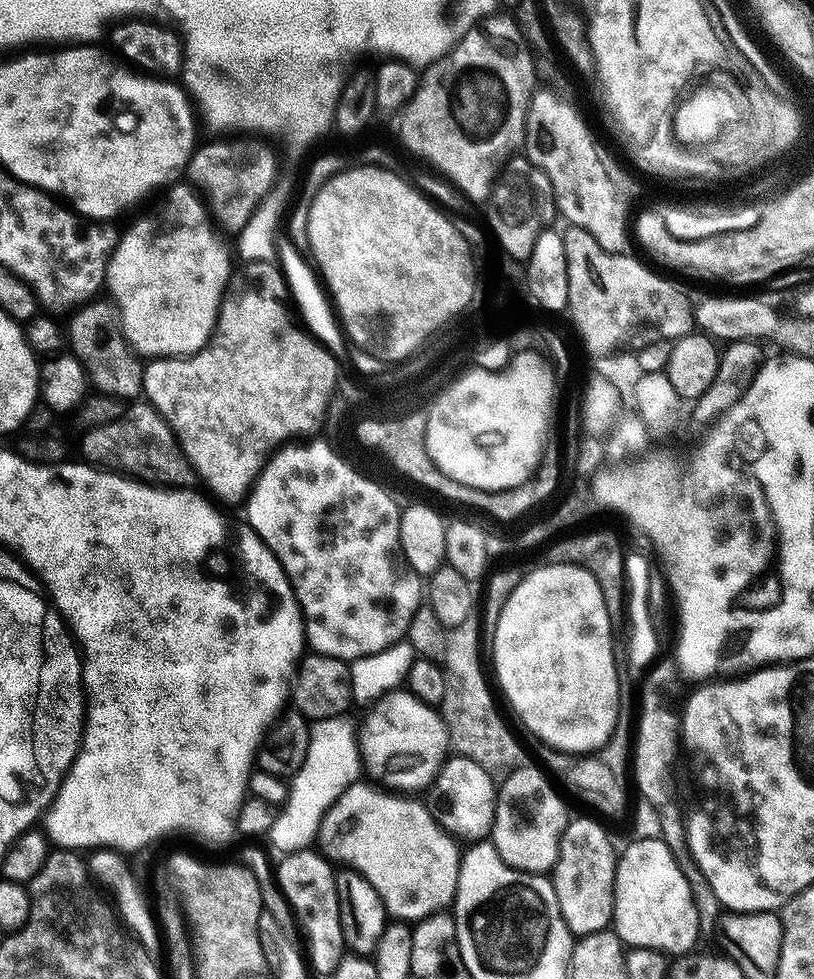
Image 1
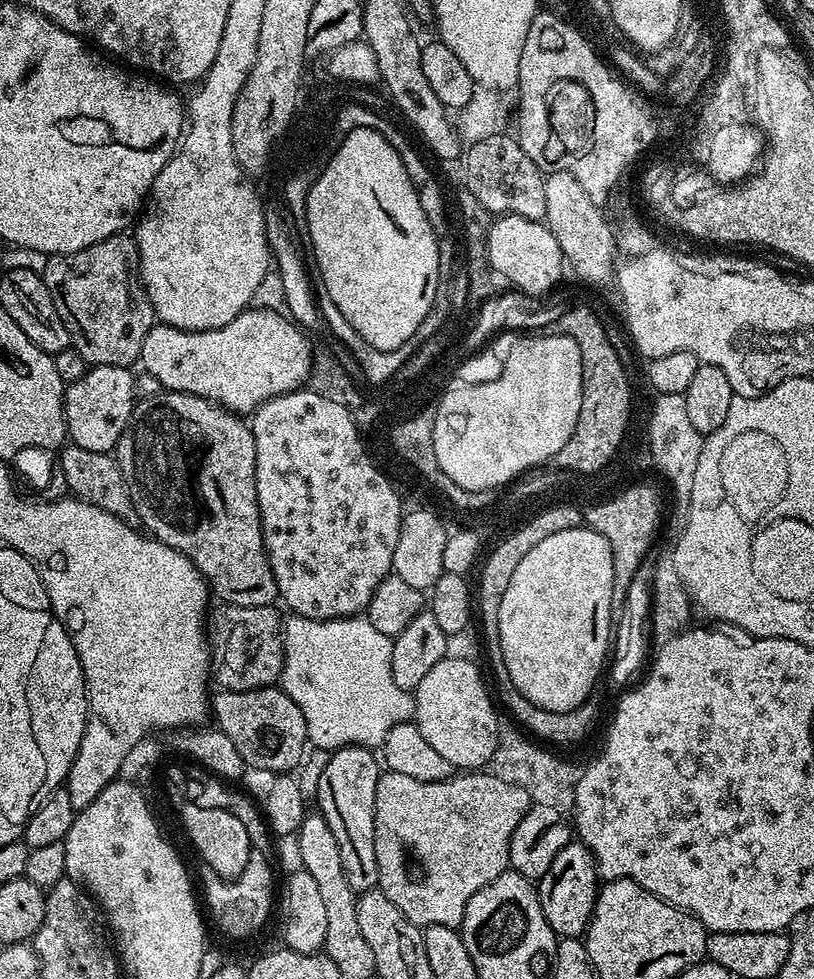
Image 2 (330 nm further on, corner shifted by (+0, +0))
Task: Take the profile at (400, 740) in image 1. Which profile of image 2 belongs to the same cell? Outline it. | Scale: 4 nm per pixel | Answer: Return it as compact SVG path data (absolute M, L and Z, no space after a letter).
M442 659L414 691L414 723L417 730L456 770L483 769L493 759L498 745L497 709L493 697L488 697L475 666L471 660Z

